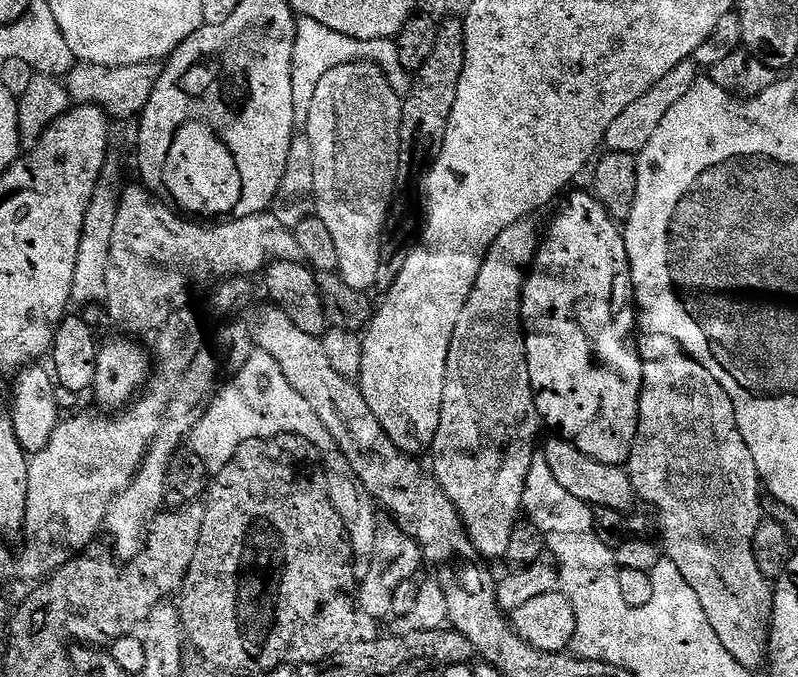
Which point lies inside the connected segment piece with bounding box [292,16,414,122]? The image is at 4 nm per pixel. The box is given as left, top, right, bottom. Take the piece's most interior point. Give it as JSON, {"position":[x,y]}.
{"position":[317,50]}

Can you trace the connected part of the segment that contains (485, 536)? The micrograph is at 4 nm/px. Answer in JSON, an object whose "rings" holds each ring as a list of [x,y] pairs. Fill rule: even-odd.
{"rings":[[[520,220],[514,226],[502,230],[502,234],[498,234],[498,238],[489,246],[486,258],[482,262],[482,270],[478,270],[474,290],[470,290],[470,298],[466,298],[466,306],[462,306],[462,314],[458,314],[458,326],[454,326],[454,338],[450,342],[450,354],[446,362],[446,390],[442,394],[442,418],[438,422],[438,434],[430,449],[430,457],[432,456],[431,475],[439,484],[440,489],[450,498],[450,502],[460,511],[460,519],[463,520],[465,528],[468,529],[468,539],[471,540],[477,553],[485,561],[506,557],[506,546],[510,546],[510,534],[514,534],[514,526],[522,516],[522,496],[534,472],[532,455],[536,452],[536,435],[539,434],[540,428],[542,429],[540,415],[536,413],[536,395],[532,393],[530,366],[524,345],[524,321],[520,315],[520,298],[524,295],[526,273],[536,258],[537,247],[538,232],[536,236],[536,228],[528,220]]]}

